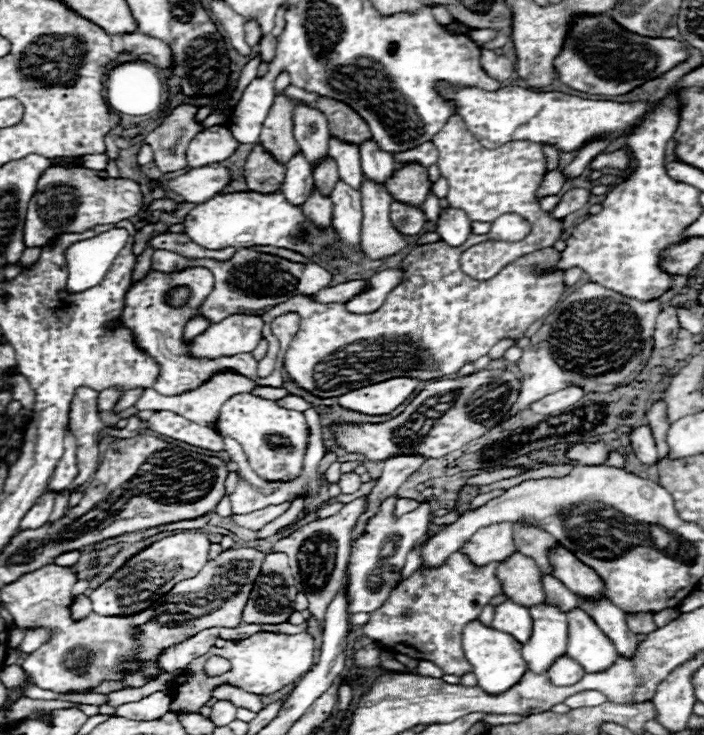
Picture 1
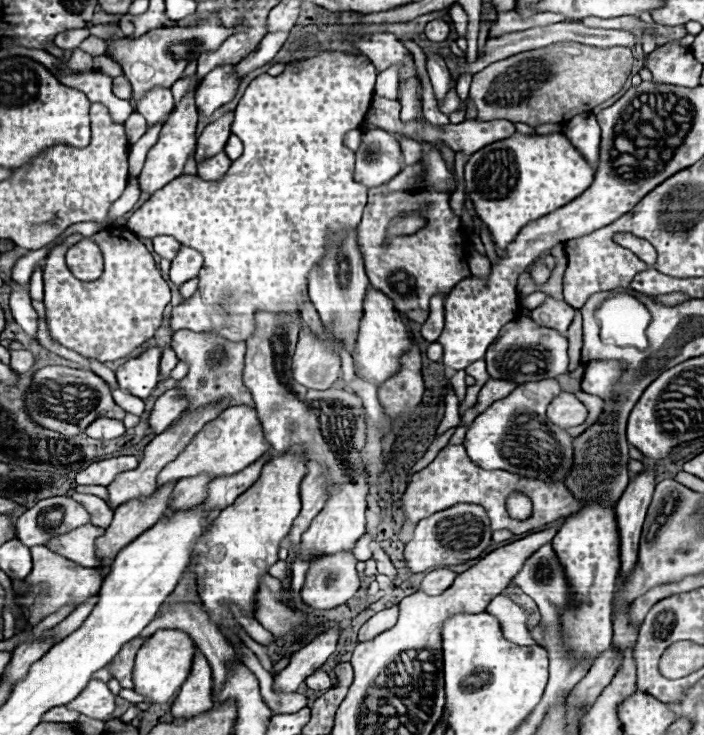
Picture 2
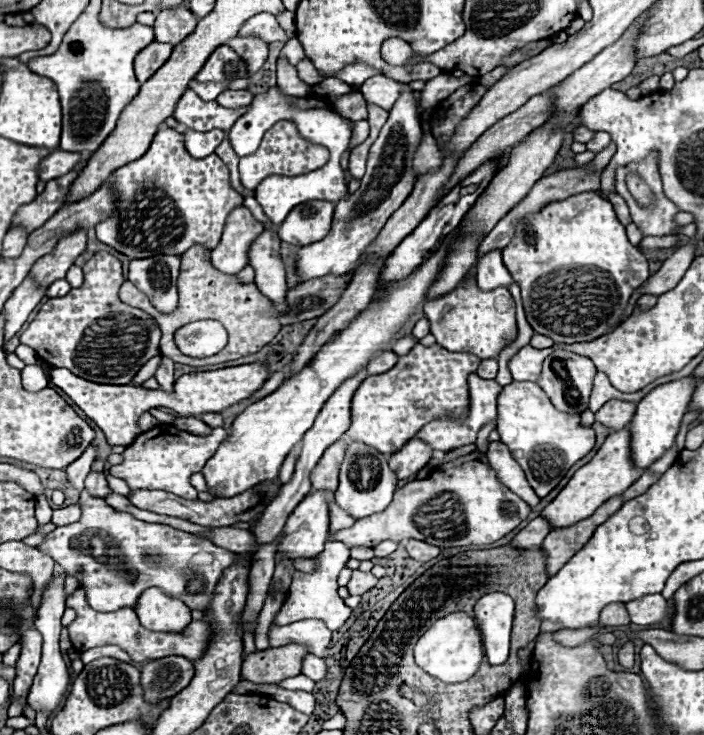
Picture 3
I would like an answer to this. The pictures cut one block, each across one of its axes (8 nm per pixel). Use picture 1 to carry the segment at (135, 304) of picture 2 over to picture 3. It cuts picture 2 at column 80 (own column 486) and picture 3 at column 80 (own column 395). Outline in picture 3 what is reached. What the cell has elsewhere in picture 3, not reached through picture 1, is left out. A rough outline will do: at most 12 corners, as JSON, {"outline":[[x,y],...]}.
{"outline":[[120,260],[50,298],[20,344],[98,384],[130,384],[160,328],[118,298]]}

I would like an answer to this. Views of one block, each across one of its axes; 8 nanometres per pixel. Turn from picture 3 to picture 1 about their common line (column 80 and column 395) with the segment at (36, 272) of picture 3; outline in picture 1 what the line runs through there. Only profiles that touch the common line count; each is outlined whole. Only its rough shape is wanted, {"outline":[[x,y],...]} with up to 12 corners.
{"outline":[[362,178],[362,250],[388,258],[407,246],[392,226],[386,186]]}

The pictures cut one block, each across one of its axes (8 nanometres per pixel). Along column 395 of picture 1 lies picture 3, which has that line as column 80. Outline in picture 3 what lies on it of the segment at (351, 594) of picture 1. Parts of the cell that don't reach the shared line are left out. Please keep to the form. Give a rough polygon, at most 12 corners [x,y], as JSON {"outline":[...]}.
{"outline":[[86,490],[36,548],[98,612],[148,588],[208,612],[238,562]]}

